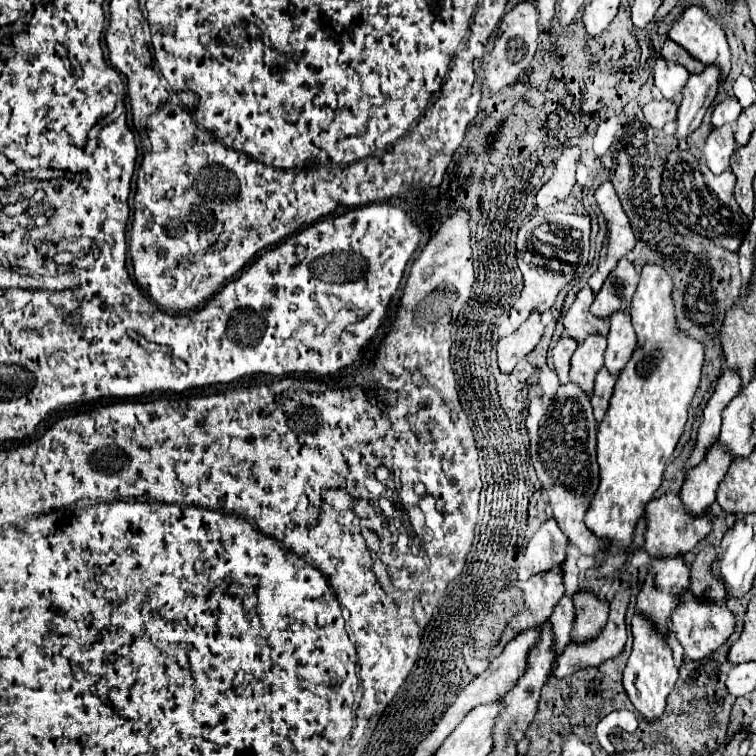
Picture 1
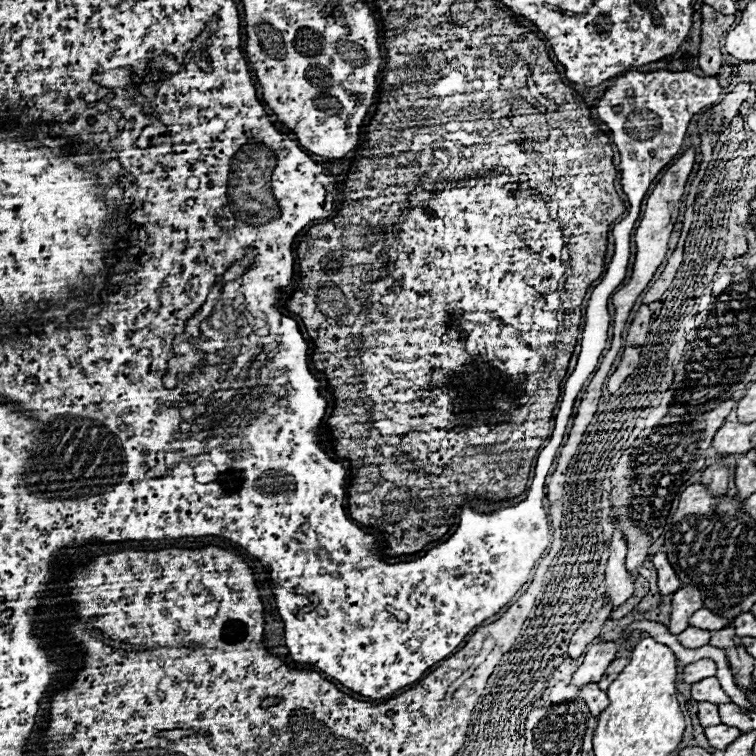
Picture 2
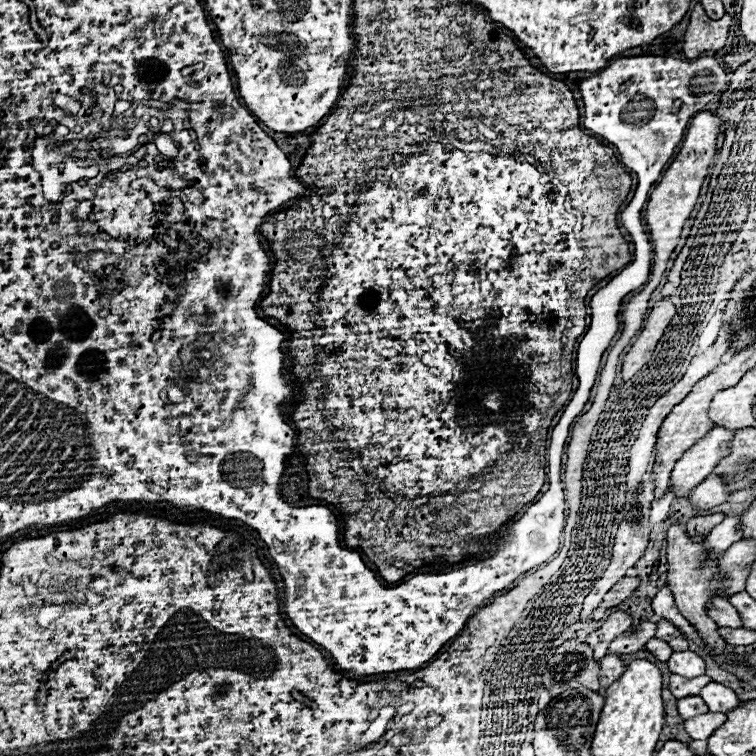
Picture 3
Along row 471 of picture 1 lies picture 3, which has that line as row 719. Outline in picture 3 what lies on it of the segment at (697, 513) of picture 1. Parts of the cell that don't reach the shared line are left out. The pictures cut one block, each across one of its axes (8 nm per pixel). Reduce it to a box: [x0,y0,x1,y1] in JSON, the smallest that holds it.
[686,712,726,740]

